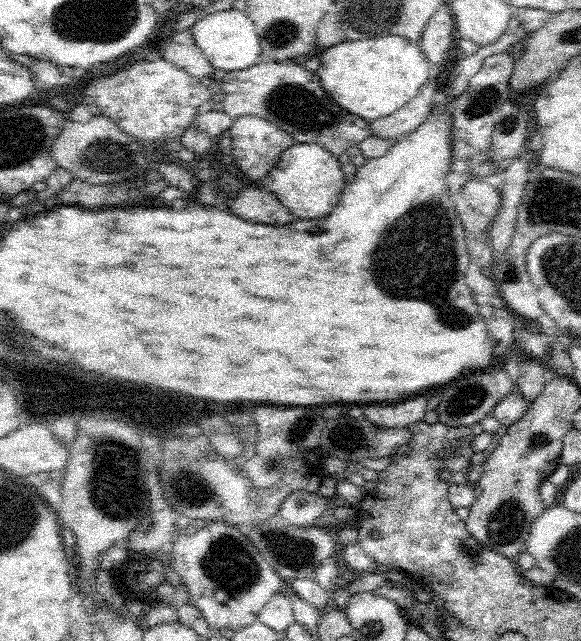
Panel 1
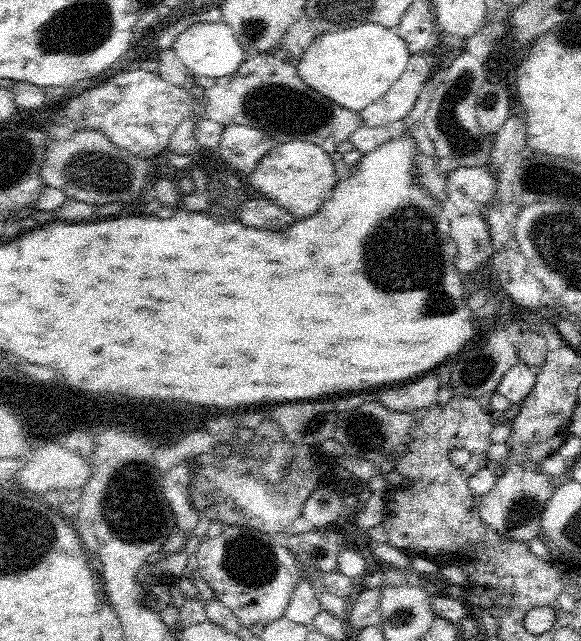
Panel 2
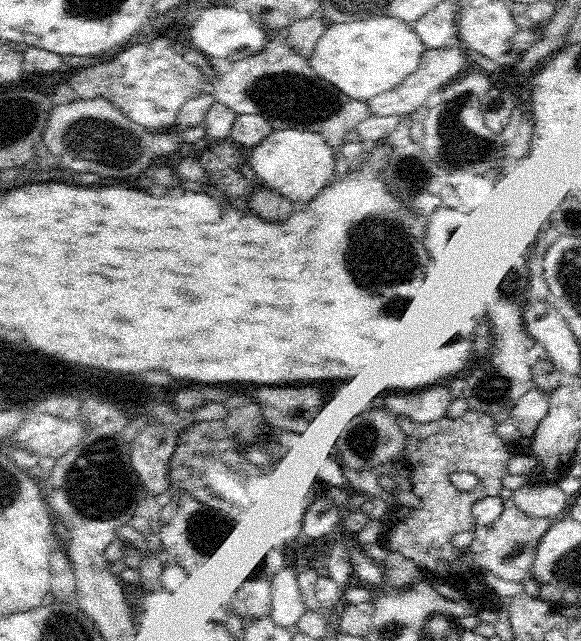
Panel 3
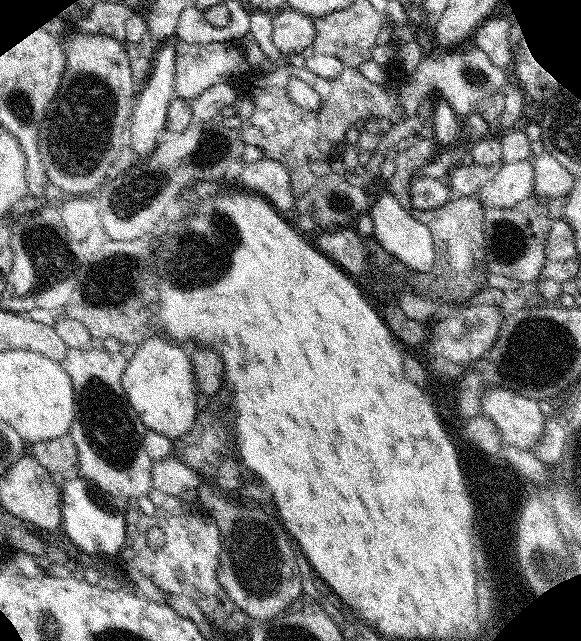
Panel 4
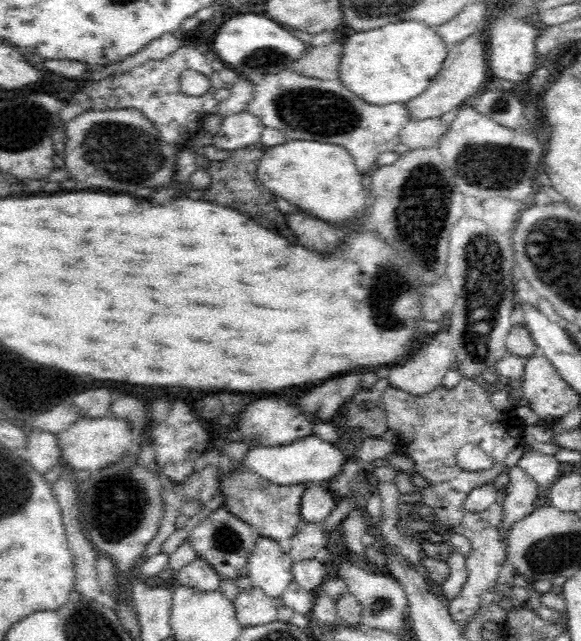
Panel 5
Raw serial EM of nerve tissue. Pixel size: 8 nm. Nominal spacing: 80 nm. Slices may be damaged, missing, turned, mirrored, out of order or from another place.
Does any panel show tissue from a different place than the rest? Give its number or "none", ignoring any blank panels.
none

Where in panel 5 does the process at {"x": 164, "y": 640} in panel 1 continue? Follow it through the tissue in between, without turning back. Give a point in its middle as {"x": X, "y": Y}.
{"x": 204, "y": 623}

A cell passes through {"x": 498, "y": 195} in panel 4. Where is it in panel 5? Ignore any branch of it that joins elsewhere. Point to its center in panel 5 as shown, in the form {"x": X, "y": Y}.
{"x": 270, "y": 569}

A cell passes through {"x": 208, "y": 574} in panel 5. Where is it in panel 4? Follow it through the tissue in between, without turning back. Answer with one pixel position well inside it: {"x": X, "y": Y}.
{"x": 559, "y": 245}

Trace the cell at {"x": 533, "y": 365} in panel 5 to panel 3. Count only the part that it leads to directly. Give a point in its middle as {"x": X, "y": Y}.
{"x": 570, "y": 409}

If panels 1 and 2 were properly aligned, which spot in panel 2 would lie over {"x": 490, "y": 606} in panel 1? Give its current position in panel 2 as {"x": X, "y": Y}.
{"x": 515, "y": 587}

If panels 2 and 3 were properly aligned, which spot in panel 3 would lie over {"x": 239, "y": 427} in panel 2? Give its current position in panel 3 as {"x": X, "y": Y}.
{"x": 208, "y": 405}

